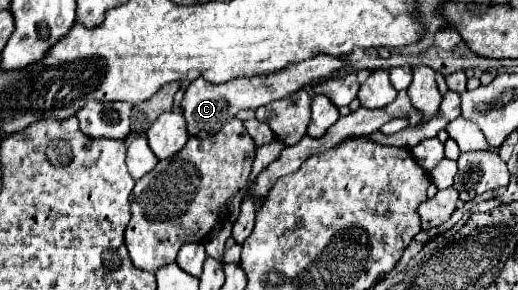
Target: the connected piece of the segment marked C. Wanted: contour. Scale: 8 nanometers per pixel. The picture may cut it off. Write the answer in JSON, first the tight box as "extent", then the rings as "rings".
{"extent":[181,54,349,138],"rings":[[[319,54],[313,56],[305,62],[299,62],[297,66],[287,66],[287,70],[277,72],[269,78],[237,78],[233,82],[225,82],[225,84],[217,84],[213,86],[211,82],[207,82],[203,76],[193,80],[183,96],[183,104],[181,110],[185,114],[187,120],[187,130],[191,136],[197,138],[207,138],[217,134],[231,118],[237,116],[237,112],[241,110],[255,110],[259,106],[265,106],[273,100],[281,100],[297,90],[307,88],[311,82],[323,82],[327,78],[331,78],[337,70],[345,68],[349,64],[347,58],[335,58],[335,56],[327,56],[327,54]]]}

